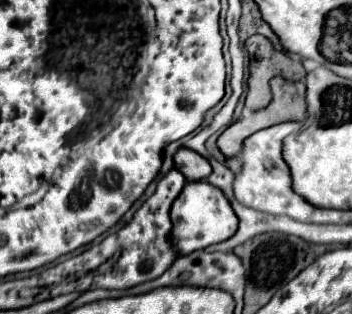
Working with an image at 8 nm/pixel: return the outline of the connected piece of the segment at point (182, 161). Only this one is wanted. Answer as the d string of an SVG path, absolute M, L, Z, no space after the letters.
M179 149L173 161L175 161L175 169L181 171L187 181L205 181L211 173L209 161L191 149Z

